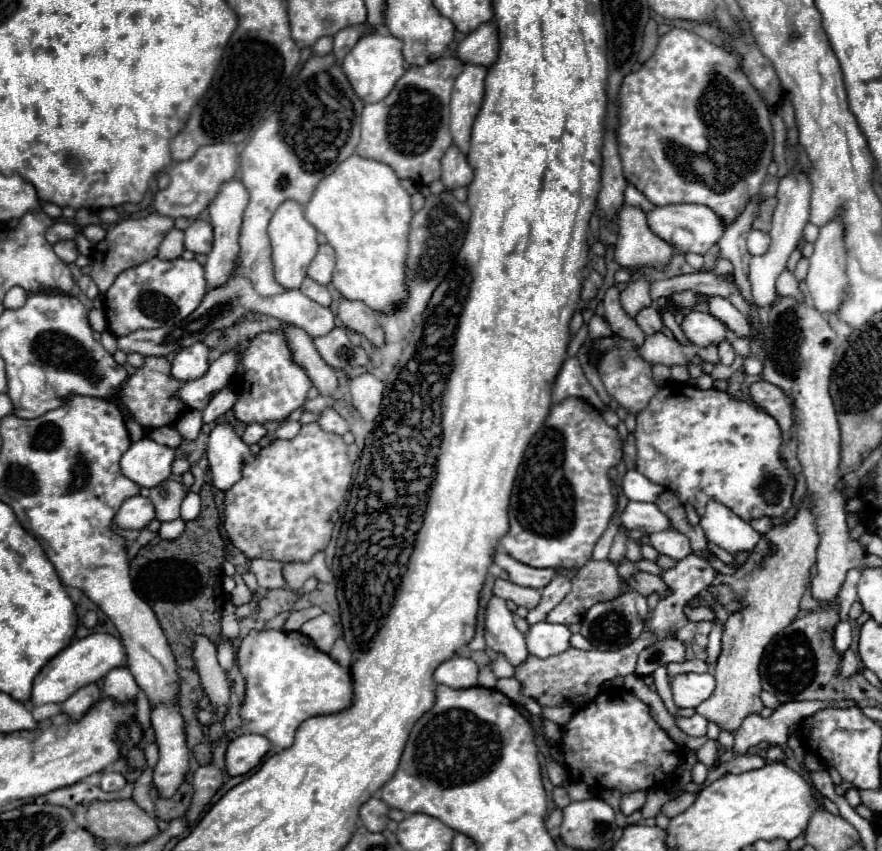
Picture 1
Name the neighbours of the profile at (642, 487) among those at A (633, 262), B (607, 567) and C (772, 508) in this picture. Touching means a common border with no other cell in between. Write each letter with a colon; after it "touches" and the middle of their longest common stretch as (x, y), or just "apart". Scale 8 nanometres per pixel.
A: apart
B: apart
C: touches (649, 479)

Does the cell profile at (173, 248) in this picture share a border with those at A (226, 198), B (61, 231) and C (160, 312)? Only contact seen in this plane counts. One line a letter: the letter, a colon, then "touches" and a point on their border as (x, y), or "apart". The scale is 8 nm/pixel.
A: apart
B: apart
C: touches (167, 259)

